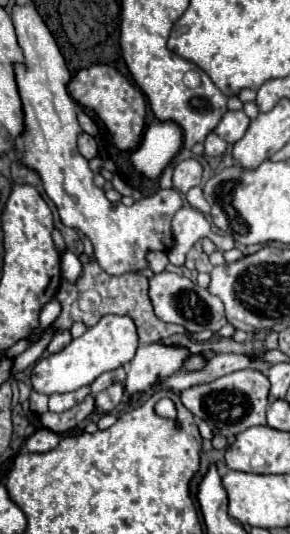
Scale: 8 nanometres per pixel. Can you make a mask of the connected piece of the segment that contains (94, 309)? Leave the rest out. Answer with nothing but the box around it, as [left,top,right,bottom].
[51,254,185,344]

